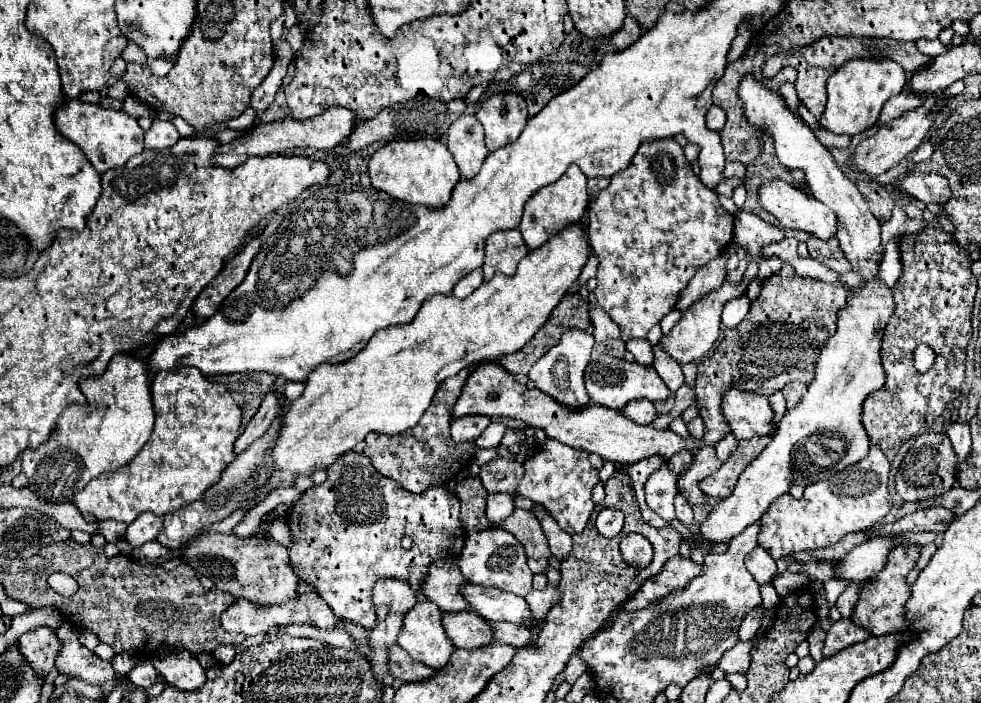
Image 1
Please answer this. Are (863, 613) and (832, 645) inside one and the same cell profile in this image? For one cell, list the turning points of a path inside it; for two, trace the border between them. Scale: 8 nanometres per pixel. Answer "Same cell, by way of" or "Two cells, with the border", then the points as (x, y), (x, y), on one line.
Two cells, with the border (850, 619), (852, 620), (852, 622), (855, 622), (859, 627), (864, 628), (864, 630), (867, 630), (871, 634), (871, 636)

